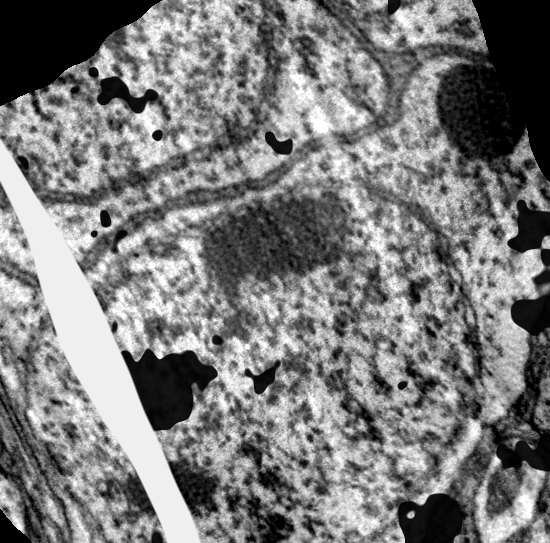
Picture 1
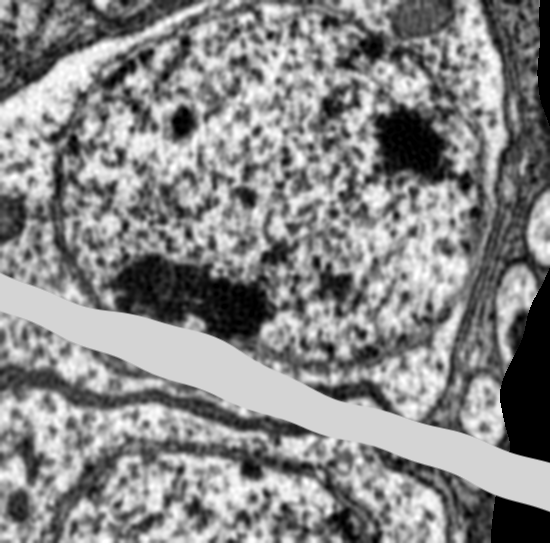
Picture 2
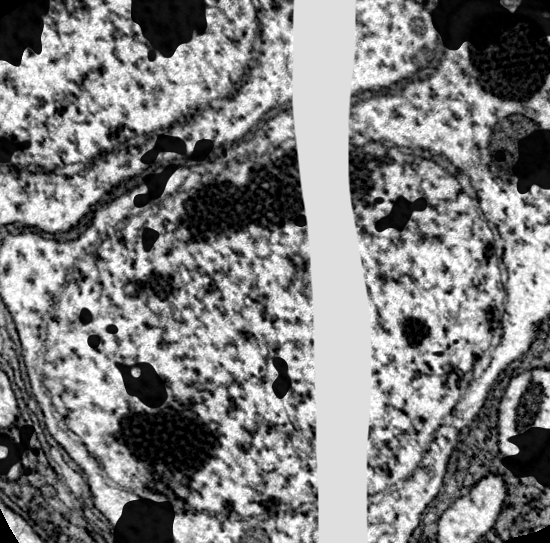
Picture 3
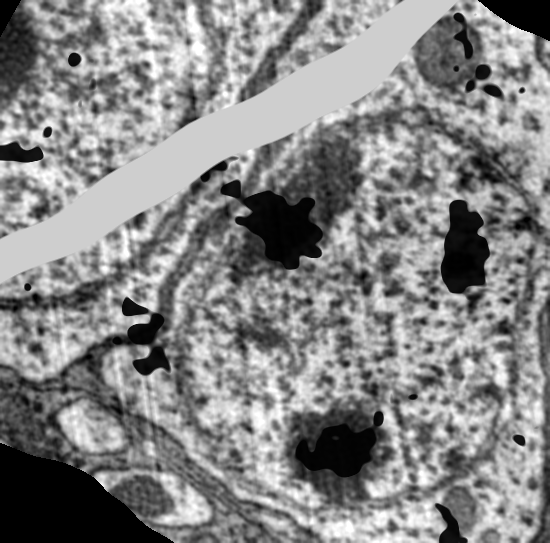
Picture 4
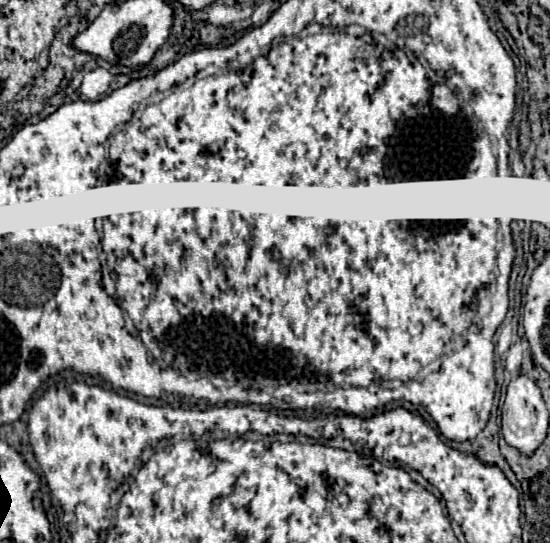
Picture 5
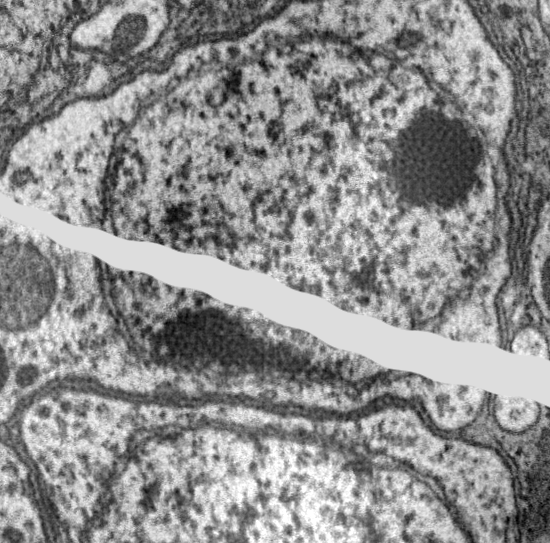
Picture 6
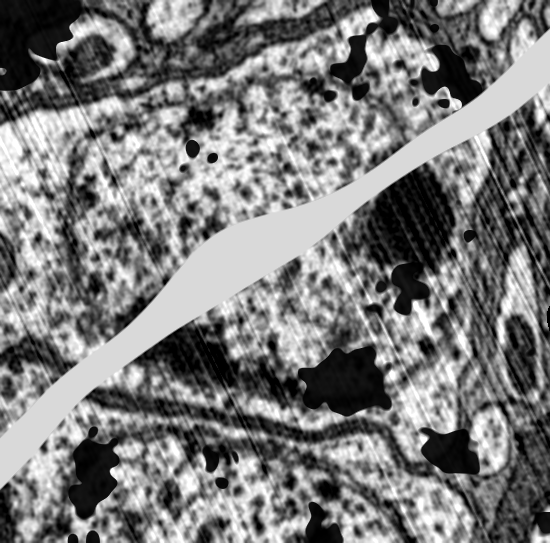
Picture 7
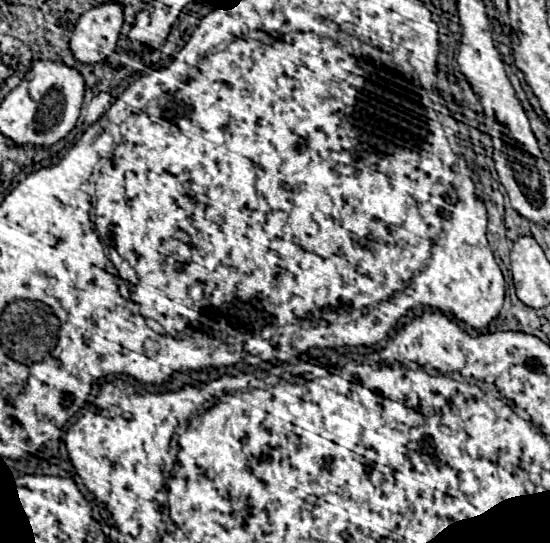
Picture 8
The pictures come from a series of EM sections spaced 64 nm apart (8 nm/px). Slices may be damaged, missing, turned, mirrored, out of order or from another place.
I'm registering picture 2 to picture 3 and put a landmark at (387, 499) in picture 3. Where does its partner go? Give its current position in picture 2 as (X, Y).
(308, 1)

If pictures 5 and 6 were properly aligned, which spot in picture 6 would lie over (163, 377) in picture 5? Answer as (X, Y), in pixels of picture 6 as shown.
(155, 378)

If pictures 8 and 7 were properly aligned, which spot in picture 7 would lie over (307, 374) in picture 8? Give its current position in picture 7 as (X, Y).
(235, 434)

